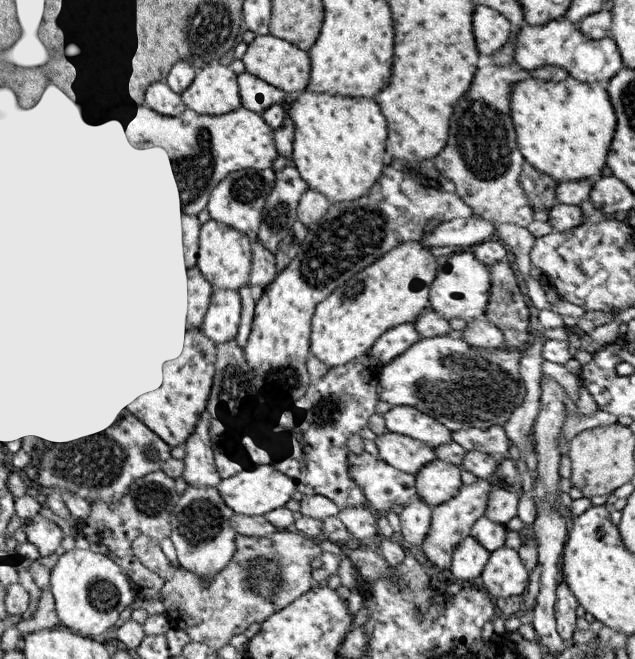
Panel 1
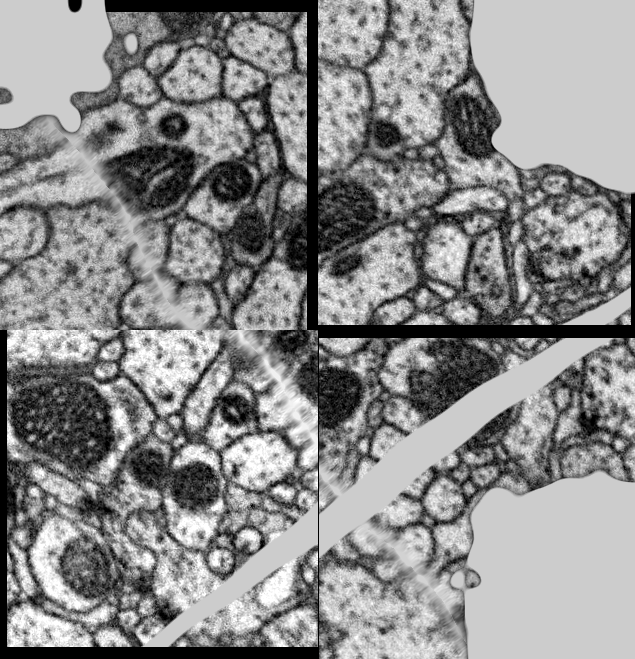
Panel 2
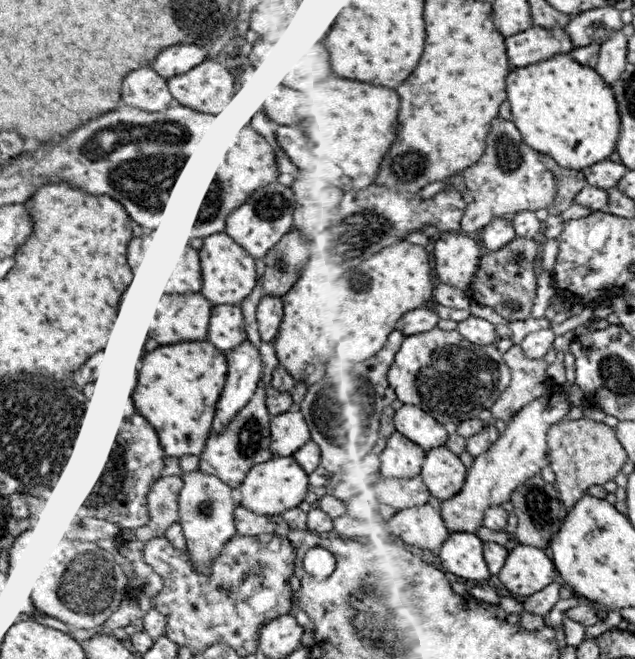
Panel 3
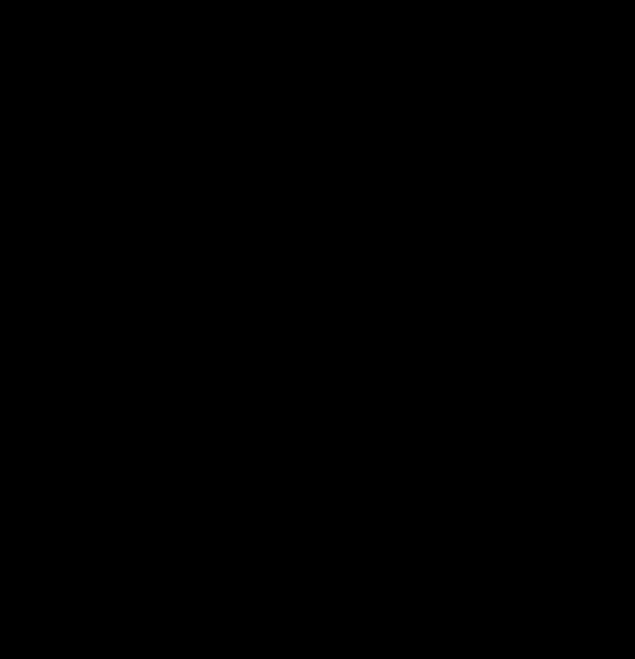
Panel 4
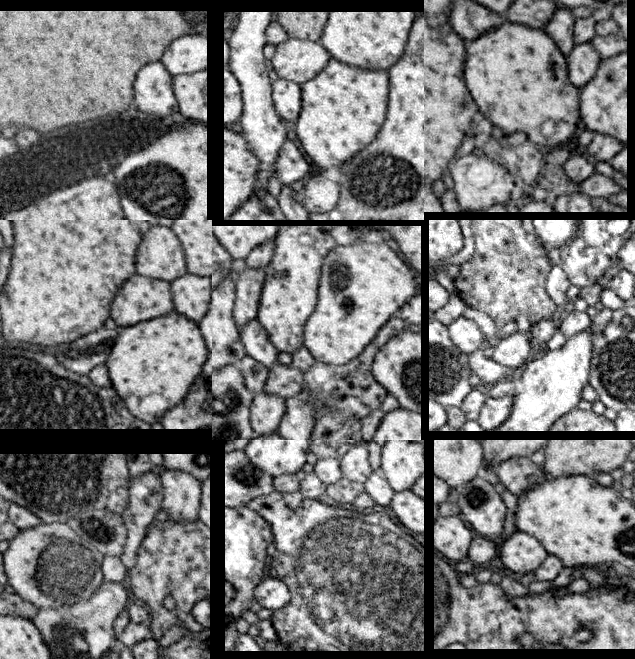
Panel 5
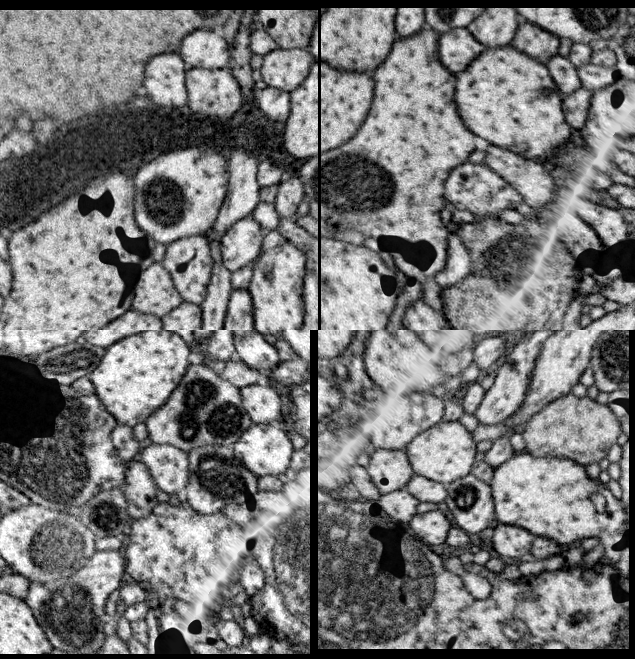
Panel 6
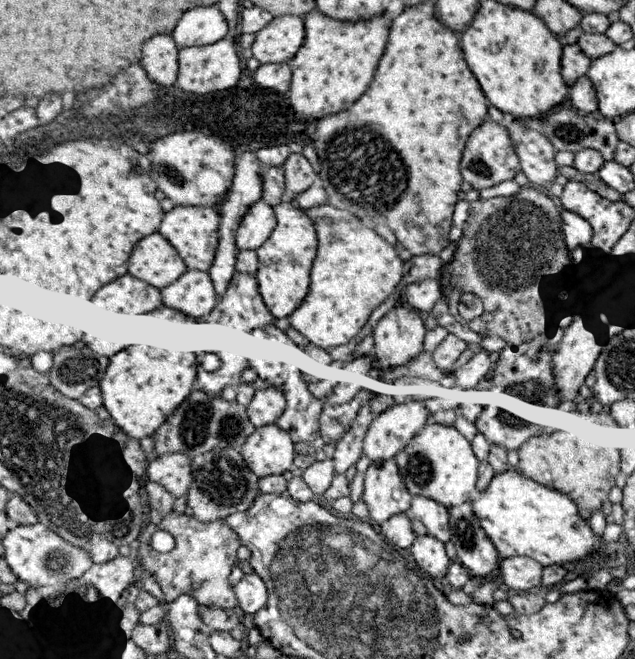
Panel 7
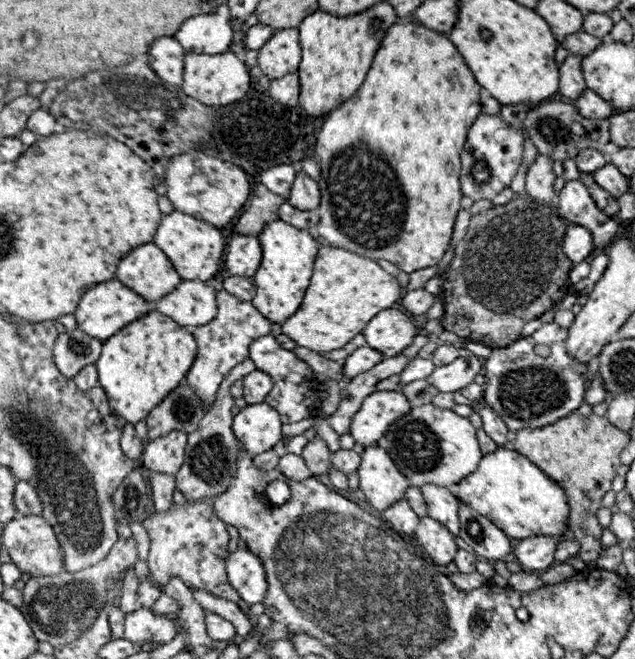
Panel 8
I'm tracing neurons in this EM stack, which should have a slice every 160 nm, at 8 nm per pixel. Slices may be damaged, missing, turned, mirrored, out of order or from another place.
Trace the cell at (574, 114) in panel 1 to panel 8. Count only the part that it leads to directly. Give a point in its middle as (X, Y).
(509, 48)

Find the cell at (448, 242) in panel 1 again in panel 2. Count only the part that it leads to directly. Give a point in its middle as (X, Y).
(462, 202)

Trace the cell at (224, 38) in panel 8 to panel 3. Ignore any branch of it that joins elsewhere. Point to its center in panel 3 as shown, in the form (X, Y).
(177, 61)

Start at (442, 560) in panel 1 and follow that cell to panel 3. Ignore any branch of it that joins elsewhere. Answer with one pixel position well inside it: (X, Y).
(523, 452)

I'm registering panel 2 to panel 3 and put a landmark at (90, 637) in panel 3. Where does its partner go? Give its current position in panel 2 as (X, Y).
(85, 612)

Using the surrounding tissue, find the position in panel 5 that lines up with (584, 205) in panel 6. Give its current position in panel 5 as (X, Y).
(563, 193)

